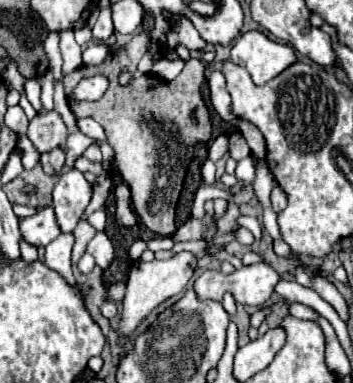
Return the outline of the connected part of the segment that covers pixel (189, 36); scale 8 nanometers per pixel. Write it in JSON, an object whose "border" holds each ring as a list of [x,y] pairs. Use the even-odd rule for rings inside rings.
{"border":[[[181,16],[179,18],[179,32],[171,32],[169,38],[167,38],[167,44],[171,48],[175,48],[177,44],[183,44],[189,50],[201,50],[205,46],[205,40],[199,36],[199,32],[191,24],[191,20],[187,20],[185,16]]]}

